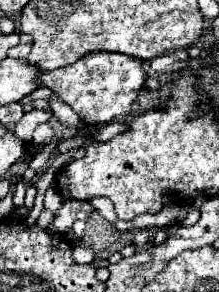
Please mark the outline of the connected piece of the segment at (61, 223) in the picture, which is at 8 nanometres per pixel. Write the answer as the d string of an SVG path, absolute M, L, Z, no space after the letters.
M64 201L62 207L56 211L54 221L48 225L46 231L52 233L64 233L76 219L88 219L96 209L90 203L78 203L78 201Z

